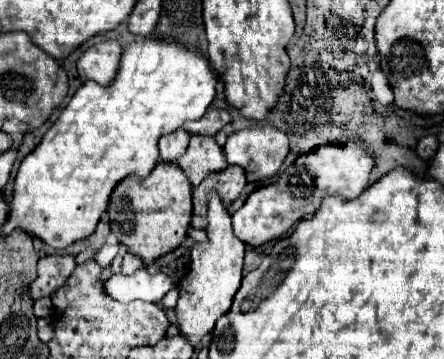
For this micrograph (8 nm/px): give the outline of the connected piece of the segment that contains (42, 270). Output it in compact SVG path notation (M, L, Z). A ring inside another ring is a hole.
M48 254L48 256L40 258L38 276L30 284L28 294L32 296L32 300L50 296L68 280L68 276L74 272L74 268L76 268L76 256L72 256L72 254Z

